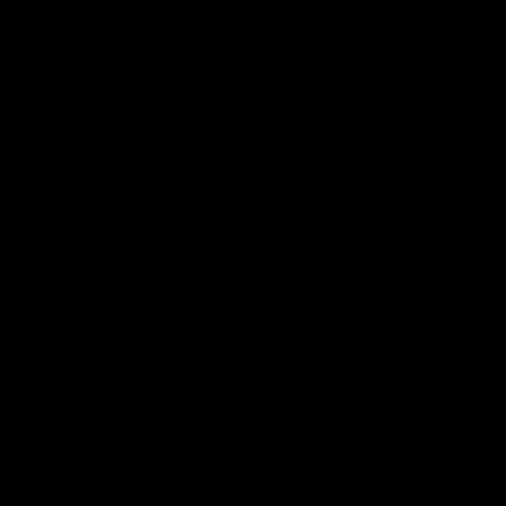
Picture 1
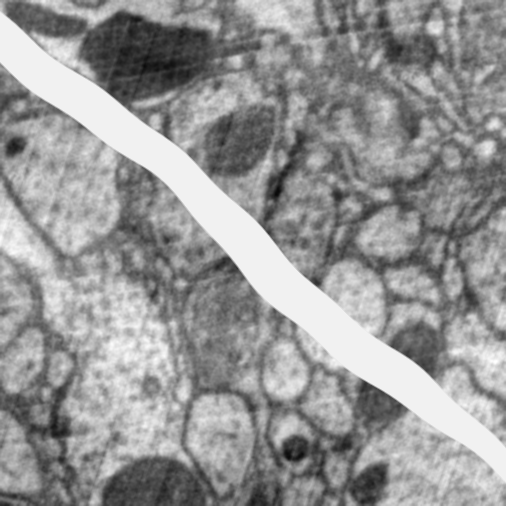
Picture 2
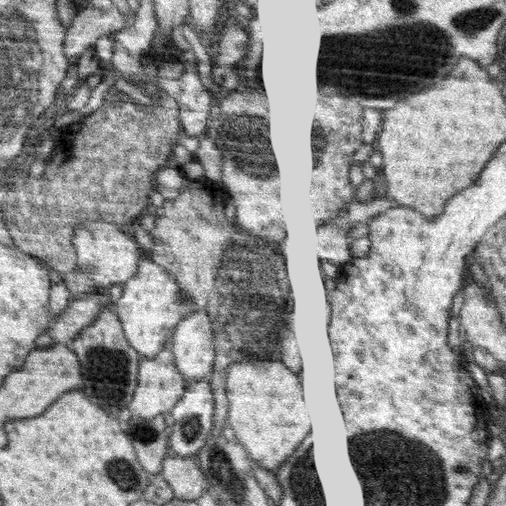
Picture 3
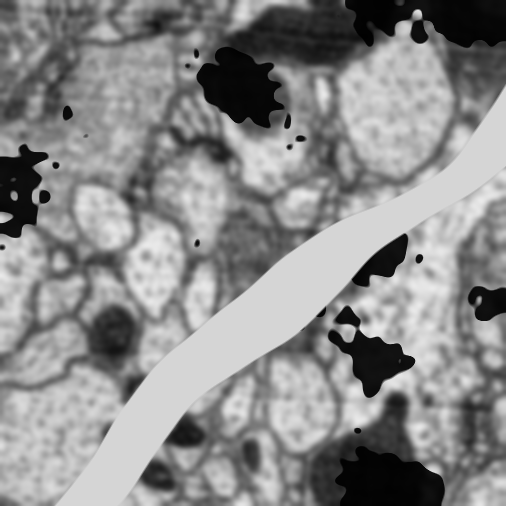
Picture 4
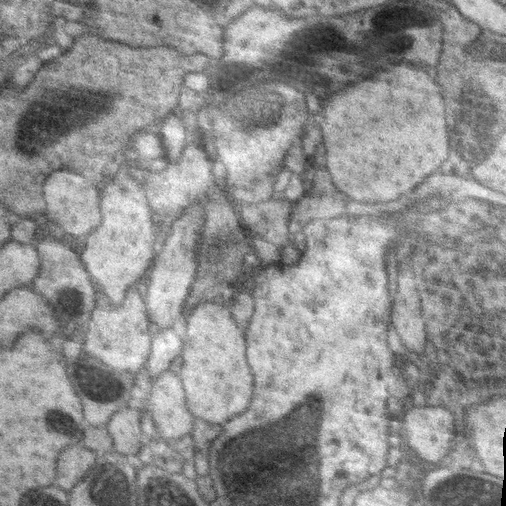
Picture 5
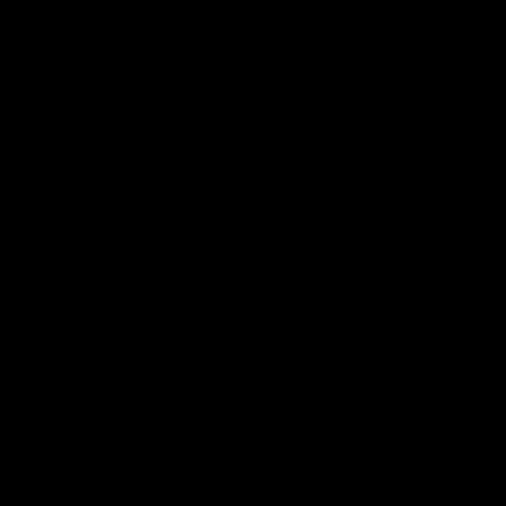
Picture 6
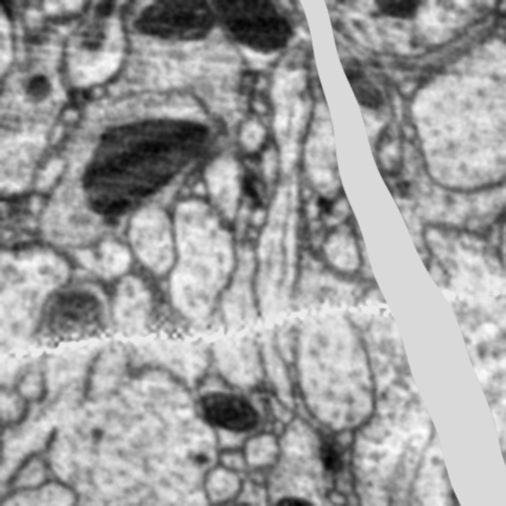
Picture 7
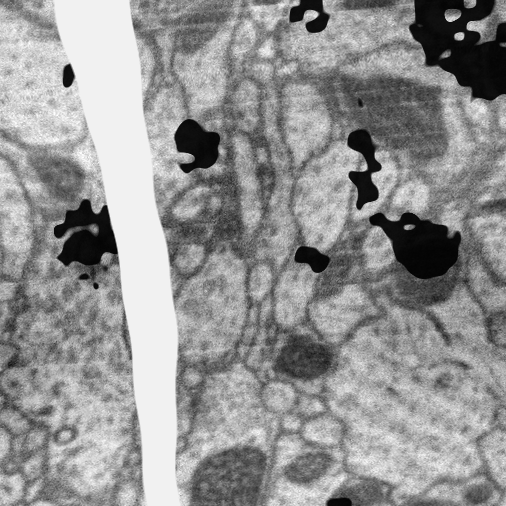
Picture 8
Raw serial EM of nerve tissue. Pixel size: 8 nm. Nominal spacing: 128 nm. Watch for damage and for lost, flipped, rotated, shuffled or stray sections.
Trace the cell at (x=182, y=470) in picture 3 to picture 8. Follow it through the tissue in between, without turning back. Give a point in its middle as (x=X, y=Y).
(x=277, y=396)

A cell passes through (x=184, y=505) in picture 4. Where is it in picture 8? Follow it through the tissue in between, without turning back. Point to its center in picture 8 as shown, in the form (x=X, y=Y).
(x=324, y=431)

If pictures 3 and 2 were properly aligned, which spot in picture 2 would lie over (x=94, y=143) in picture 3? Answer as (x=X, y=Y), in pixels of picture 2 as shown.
(x=397, y=115)

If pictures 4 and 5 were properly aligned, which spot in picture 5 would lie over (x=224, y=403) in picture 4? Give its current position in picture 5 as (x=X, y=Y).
(x=137, y=366)

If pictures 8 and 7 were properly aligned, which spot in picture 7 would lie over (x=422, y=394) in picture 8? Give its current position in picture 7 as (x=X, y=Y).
(x=124, y=440)

